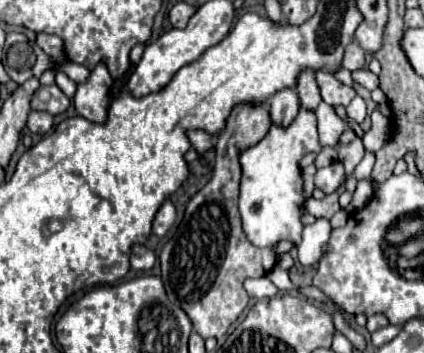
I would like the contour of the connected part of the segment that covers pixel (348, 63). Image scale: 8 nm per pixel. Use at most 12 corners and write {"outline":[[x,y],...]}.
{"outline":[[357,43],[347,47],[343,67],[357,71],[365,67],[365,53]]}

